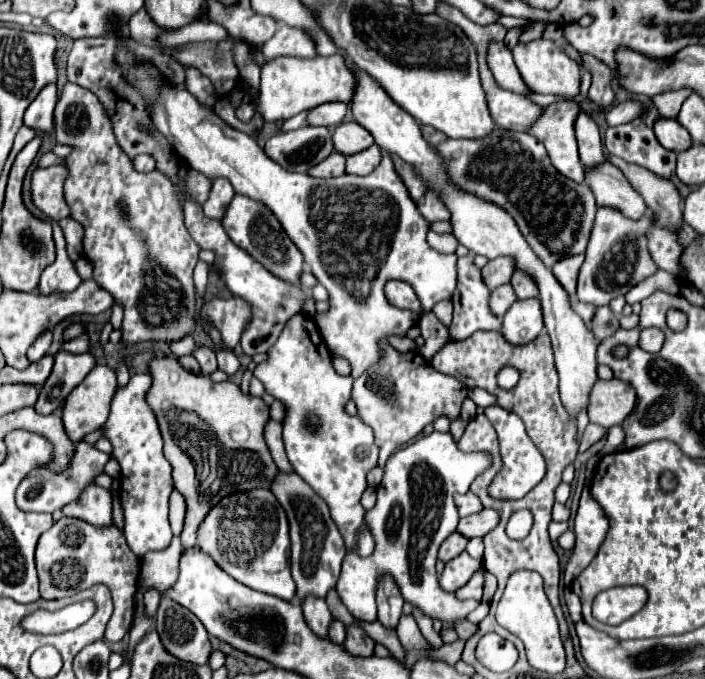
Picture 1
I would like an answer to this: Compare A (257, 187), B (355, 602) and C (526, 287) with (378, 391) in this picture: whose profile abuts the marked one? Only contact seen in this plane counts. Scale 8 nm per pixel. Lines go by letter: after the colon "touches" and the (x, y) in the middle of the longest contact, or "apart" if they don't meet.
A: touches (375, 362)
B: touches (400, 448)
C: apart

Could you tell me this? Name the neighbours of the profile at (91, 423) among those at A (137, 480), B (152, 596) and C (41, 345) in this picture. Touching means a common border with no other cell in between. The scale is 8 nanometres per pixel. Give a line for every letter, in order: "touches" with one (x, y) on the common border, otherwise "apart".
A: touches (109, 407)
B: apart
C: apart

